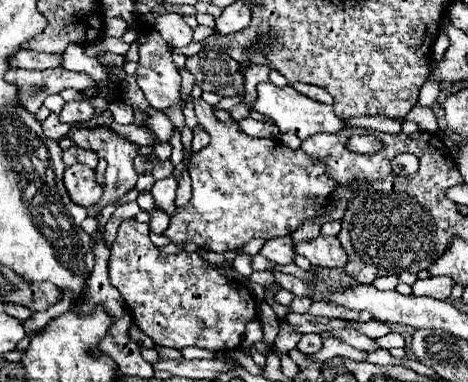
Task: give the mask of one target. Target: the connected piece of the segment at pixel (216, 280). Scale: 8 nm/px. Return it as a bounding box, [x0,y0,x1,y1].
[109,218,257,350]

